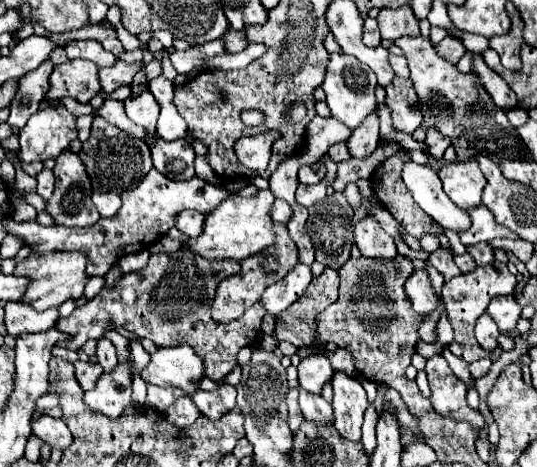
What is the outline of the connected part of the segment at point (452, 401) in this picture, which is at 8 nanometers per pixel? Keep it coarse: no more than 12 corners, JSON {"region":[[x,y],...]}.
{"region":[[441,355],[425,373],[437,413],[473,427],[483,415],[467,405],[467,385]]}

